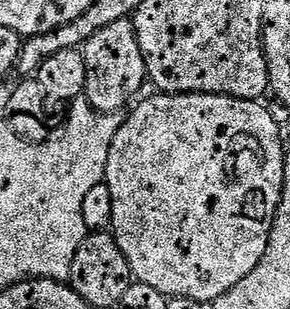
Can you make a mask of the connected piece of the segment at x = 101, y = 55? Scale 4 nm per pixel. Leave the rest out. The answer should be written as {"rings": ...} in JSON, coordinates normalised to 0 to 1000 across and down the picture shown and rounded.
{"rings":[[[459,61],[386,71],[386,84],[359,84],[359,97],[303,123],[279,172],[297,204],[290,317],[338,362],[421,362],[466,320],[459,311],[486,291],[490,269],[497,275],[507,269],[503,204],[483,162]]]}

